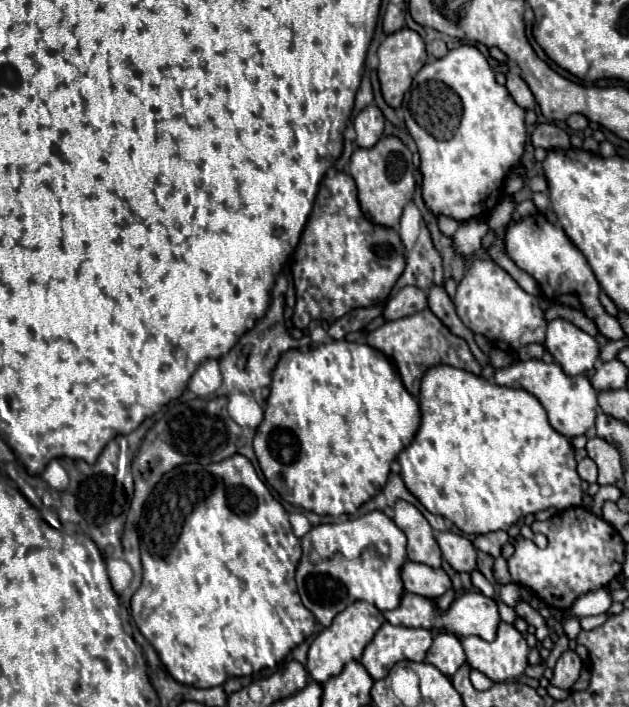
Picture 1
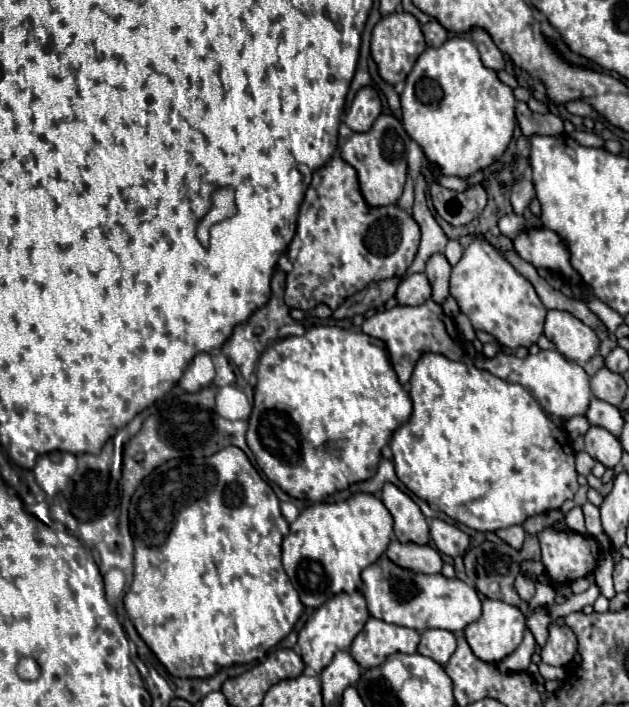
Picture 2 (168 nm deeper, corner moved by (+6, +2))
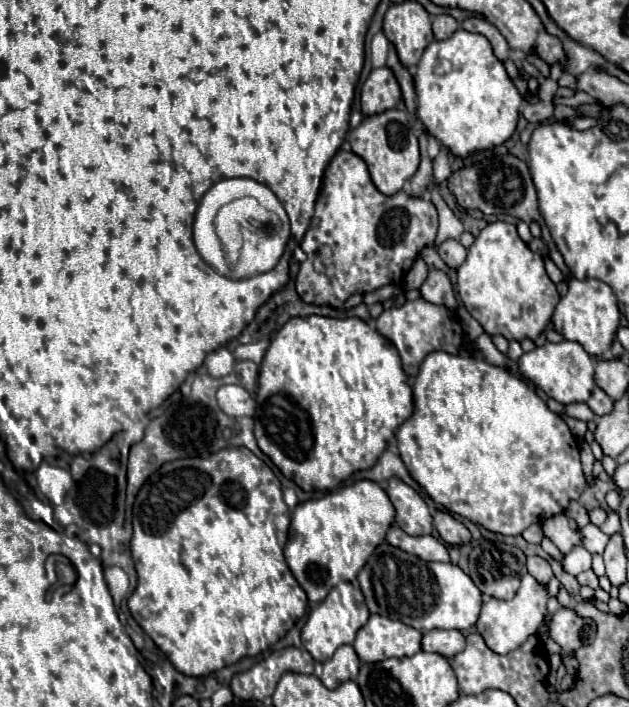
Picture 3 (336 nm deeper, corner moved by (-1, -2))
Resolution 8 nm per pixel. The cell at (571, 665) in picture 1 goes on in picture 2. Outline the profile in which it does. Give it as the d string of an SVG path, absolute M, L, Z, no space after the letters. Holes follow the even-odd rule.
M552 624L548 628L548 642L542 648L542 662L550 666L564 666L572 660L576 652L576 636L568 626L556 626Z

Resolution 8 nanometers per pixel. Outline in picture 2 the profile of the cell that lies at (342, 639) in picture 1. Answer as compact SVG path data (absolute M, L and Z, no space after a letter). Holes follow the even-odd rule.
M342 592L330 598L328 602L324 602L322 608L314 610L312 618L306 622L306 626L298 634L298 650L304 664L310 666L316 674L320 674L322 668L326 668L326 664L330 664L330 660L334 658L334 652L350 648L354 636L358 636L358 632L364 628L368 618L370 614L366 608L366 600L360 592L354 592L354 594Z

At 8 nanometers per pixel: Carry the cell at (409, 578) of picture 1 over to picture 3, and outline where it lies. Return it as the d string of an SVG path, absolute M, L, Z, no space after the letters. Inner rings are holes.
M395 524L387 530L387 538L389 544L419 556L425 562L437 560L437 562L449 562L449 552L445 548L445 544L441 540L437 540L435 536L409 536L407 532L403 532L401 528L397 528Z

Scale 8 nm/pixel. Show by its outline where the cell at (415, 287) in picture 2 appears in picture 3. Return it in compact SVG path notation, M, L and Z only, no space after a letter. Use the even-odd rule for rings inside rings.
M433 270L421 286L421 296L431 304L443 304L449 310L457 310L457 296L453 284L443 270Z

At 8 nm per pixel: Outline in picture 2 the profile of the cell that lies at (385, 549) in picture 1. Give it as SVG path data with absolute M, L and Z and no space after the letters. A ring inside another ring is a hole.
M356 494L348 502L338 502L338 504L314 504L290 524L290 534L282 542L282 564L284 570L298 592L298 598L304 606L308 608L320 608L330 596L338 596L338 592L356 592L362 586L362 570L374 564L378 556L386 552L392 540L392 516L382 504L380 498L372 494Z

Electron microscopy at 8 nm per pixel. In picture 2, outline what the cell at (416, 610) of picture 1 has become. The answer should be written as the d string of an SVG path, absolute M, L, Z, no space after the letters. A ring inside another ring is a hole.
M382 556L378 562L368 566L362 572L362 594L368 602L368 610L374 618L384 620L388 624L398 624L406 628L414 628L424 632L428 628L442 628L442 630L464 630L466 624L472 624L482 616L482 602L478 598L476 588L468 586L466 582L454 578L444 578L442 574L426 576L414 574L390 562Z

